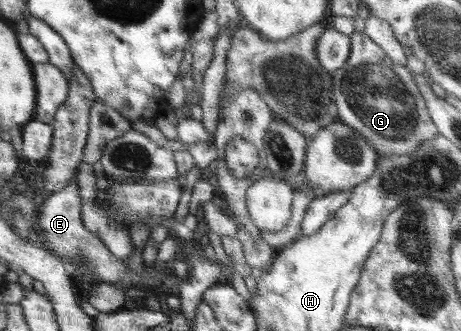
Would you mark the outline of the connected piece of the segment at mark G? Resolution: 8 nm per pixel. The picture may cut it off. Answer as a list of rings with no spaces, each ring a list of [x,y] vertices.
[[[354,32],[350,40],[351,52],[347,62],[331,73],[337,112],[339,112],[338,120],[353,128],[355,132],[359,132],[365,140],[369,140],[369,144],[379,155],[401,157],[415,151],[419,143],[437,137],[437,127],[431,121],[429,111],[425,107],[425,99],[413,79],[413,72],[408,67],[394,63],[387,53],[364,32]]]

